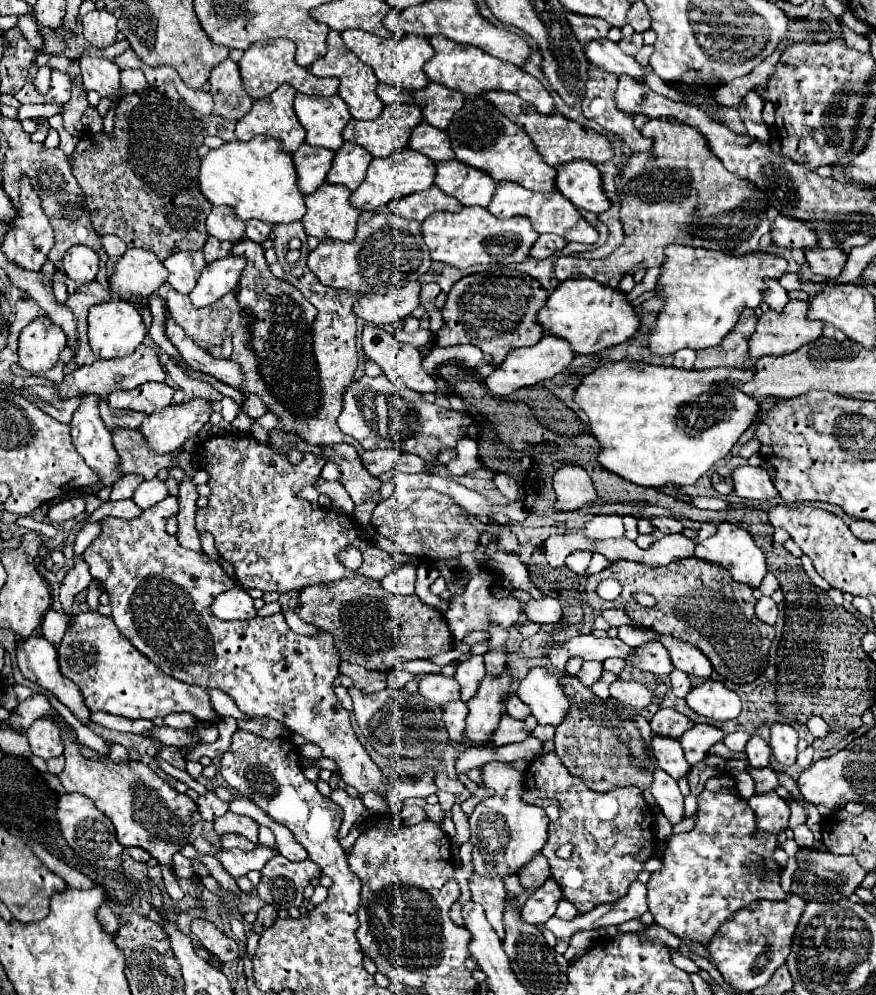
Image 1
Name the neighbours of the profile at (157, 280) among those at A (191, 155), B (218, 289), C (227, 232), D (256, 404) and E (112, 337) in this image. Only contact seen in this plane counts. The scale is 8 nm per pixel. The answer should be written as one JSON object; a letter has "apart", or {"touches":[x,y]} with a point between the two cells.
{"A":{"touches":[148,249]},"B":"apart","C":"apart","D":"apart","E":{"touches":[127,300]}}

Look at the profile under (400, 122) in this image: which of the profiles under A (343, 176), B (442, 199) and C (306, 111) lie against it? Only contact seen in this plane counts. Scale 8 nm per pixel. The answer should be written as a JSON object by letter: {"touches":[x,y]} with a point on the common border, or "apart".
{"A":{"touches":[360,145]},"B":"apart","C":{"touches":[343,130]}}

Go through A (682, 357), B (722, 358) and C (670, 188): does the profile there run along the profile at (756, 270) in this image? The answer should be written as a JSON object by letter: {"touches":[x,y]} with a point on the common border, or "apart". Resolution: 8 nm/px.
{"A":{"touches":[685,347]},"B":{"touches":[727,332]},"C":{"touches":[703,247]}}

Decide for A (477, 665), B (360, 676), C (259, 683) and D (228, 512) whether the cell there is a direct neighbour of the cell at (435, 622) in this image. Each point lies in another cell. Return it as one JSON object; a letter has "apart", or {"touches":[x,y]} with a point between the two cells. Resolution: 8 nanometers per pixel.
{"A":"apart","B":{"touches":[363,666]},"C":{"touches":[335,640]},"D":{"touches":[341,579]}}

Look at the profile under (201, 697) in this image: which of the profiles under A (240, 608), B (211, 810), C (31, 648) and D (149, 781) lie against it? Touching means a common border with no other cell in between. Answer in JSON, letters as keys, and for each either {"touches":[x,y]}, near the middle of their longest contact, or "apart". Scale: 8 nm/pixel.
{"A":"apart","B":"apart","C":{"touches":[71,680]},"D":"apart"}

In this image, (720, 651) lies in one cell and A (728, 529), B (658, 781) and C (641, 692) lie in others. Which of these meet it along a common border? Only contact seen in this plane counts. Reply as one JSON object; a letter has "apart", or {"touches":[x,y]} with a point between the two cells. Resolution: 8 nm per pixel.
{"A":{"touches":[725,569]},"B":"apart","C":"apart"}

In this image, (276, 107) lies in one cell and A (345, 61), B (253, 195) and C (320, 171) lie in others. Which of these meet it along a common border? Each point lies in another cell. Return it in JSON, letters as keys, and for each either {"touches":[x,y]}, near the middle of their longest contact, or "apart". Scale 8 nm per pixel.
{"A":"apart","B":{"touches":[267,136]},"C":{"touches":[298,147]}}

